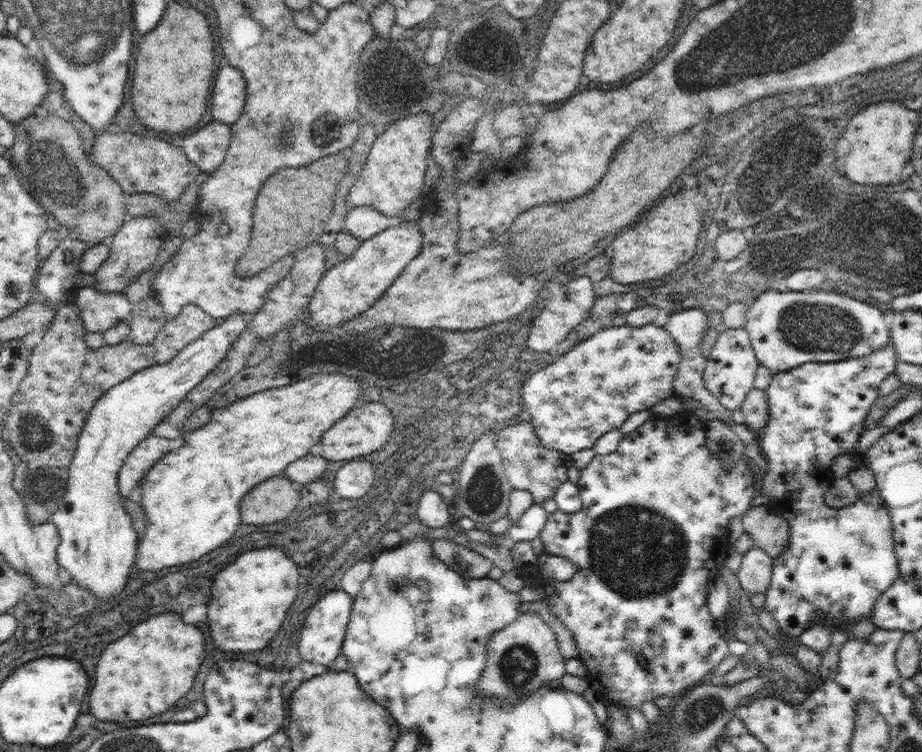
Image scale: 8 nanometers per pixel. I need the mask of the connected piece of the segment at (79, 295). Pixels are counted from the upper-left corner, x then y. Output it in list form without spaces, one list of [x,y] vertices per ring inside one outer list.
[[[80,287],[75,292],[75,298],[72,300],[80,309],[80,316],[84,322],[84,327],[88,333],[106,332],[119,323],[119,320],[130,318],[130,302],[125,293],[121,290],[105,293],[92,287]]]

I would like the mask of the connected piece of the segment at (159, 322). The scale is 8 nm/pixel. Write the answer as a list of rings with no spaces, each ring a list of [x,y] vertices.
[[[154,298],[140,300],[132,308],[131,332],[127,340],[138,345],[152,343],[167,319],[160,301]]]

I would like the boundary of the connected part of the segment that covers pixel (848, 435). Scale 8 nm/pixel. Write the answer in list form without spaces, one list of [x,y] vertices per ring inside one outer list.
[[[888,344],[883,346],[880,350],[877,350],[876,352],[873,352],[870,356],[857,356],[856,358],[848,358],[846,360],[838,360],[836,362],[810,362],[806,364],[801,364],[799,367],[791,368],[790,370],[783,370],[782,372],[777,372],[773,375],[771,383],[769,384],[769,387],[765,390],[768,395],[769,400],[769,415],[767,423],[761,428],[760,434],[757,434],[758,441],[761,446],[761,452],[763,455],[767,458],[767,471],[765,472],[765,475],[763,476],[762,482],[762,490],[763,496],[766,498],[767,506],[772,510],[774,513],[778,513],[788,524],[790,524],[790,534],[789,534],[789,547],[782,551],[778,557],[773,558],[773,571],[771,574],[771,585],[769,586],[769,589],[765,592],[765,609],[774,617],[774,620],[777,620],[779,624],[779,628],[781,628],[782,631],[784,631],[789,636],[800,636],[815,620],[820,620],[824,622],[825,624],[832,623],[833,625],[839,626],[842,628],[842,623],[844,622],[857,622],[857,620],[862,620],[863,618],[866,618],[867,616],[870,616],[873,614],[873,610],[875,609],[875,602],[877,601],[877,598],[886,592],[892,584],[894,584],[894,581],[901,576],[899,573],[898,568],[898,559],[896,558],[895,552],[894,552],[894,539],[892,534],[892,521],[890,518],[890,515],[888,514],[888,509],[885,507],[885,504],[883,503],[882,497],[879,495],[879,492],[875,488],[872,493],[868,493],[868,495],[860,496],[857,498],[856,502],[853,502],[852,504],[849,504],[846,508],[832,508],[831,506],[828,506],[825,503],[824,500],[824,493],[826,493],[826,490],[829,485],[833,483],[834,478],[829,474],[828,467],[833,464],[834,458],[836,456],[840,456],[843,453],[848,453],[852,448],[854,448],[855,444],[859,442],[859,438],[861,437],[861,434],[864,430],[864,424],[866,417],[868,416],[868,413],[870,412],[871,406],[875,403],[876,398],[878,398],[878,386],[882,384],[882,380],[884,380],[889,374],[892,374],[895,372],[895,366],[898,362],[897,356],[894,350],[894,347],[892,344]]]

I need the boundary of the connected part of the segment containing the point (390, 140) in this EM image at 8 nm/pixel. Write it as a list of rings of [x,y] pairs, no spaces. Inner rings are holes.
[[[424,111],[393,121],[380,130],[364,168],[348,193],[348,206],[370,206],[385,216],[394,217],[401,216],[408,206],[413,205],[425,181],[427,156],[434,132],[432,123],[432,115]]]

